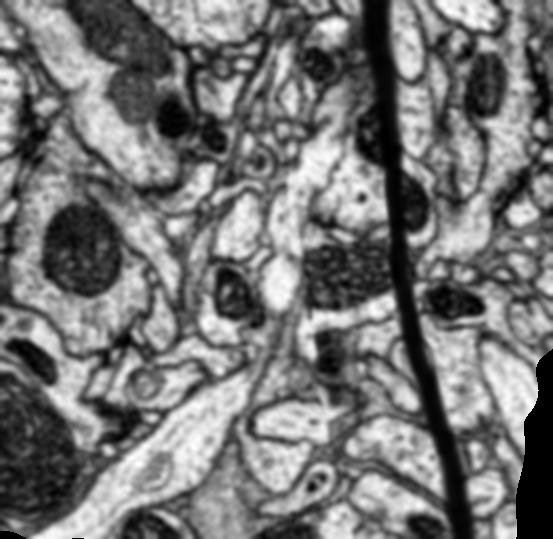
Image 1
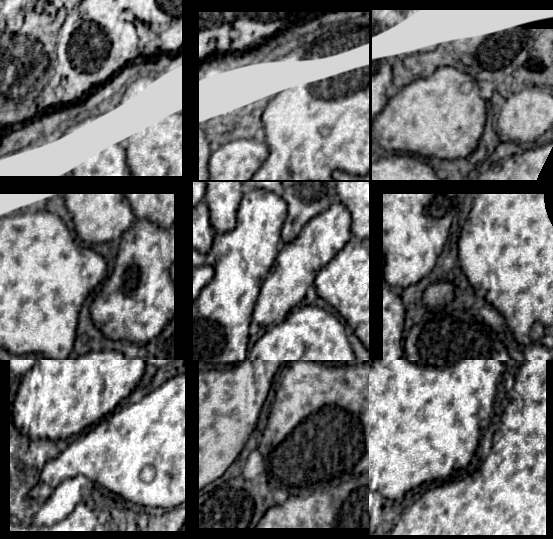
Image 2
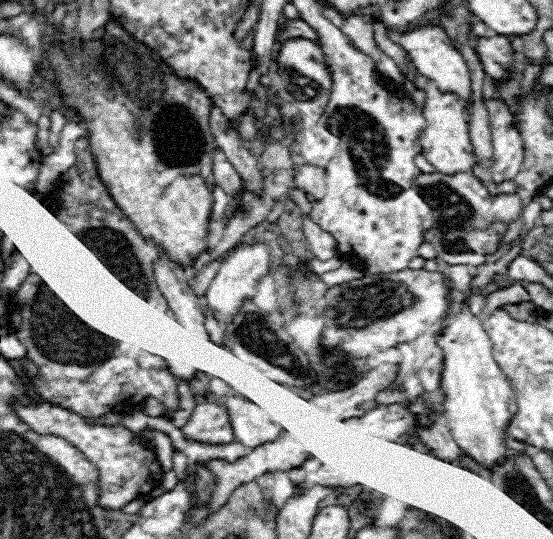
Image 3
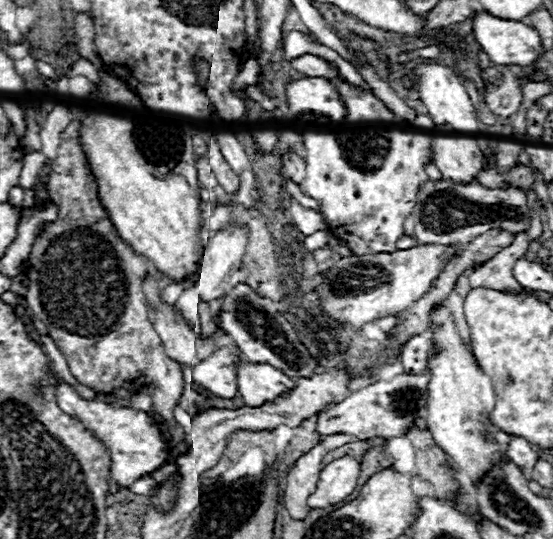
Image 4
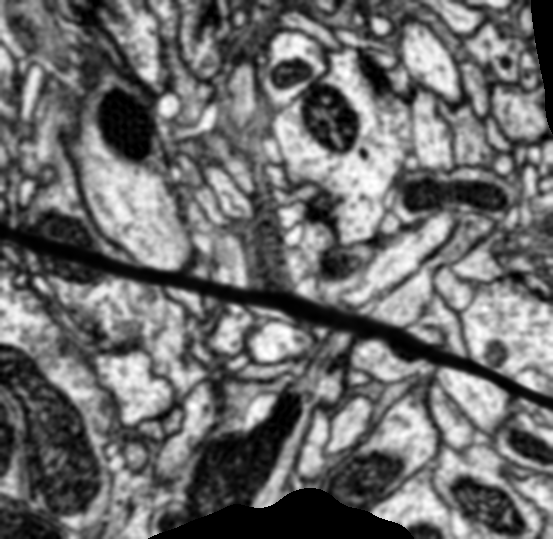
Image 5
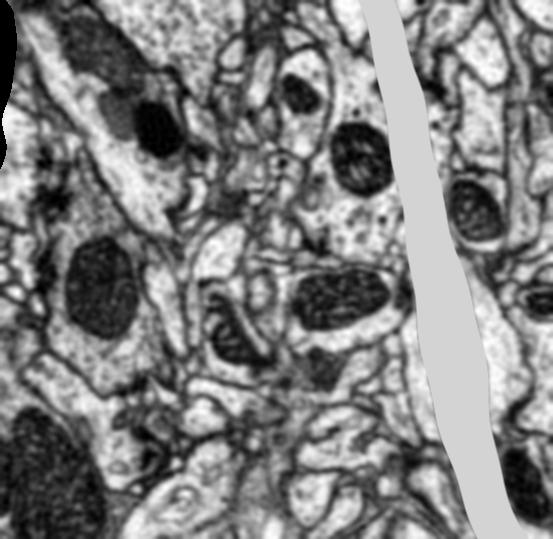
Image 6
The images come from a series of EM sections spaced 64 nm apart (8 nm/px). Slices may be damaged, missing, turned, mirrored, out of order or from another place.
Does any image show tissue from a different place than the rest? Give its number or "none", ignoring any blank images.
2

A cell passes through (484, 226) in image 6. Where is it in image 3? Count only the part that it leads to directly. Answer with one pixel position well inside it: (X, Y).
(445, 208)

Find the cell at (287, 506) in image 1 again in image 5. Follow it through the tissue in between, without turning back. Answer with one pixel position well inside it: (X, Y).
(354, 420)

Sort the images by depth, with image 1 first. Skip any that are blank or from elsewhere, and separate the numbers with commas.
1, 6, 3, 4, 5

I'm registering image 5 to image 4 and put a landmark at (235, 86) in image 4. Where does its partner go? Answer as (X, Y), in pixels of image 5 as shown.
(202, 50)

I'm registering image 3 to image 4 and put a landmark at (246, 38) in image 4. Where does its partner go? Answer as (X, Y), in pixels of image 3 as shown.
(250, 7)

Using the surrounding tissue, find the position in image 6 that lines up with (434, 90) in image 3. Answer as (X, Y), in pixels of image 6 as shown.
(482, 93)

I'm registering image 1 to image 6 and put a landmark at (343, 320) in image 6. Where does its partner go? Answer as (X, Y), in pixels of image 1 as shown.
(354, 293)

